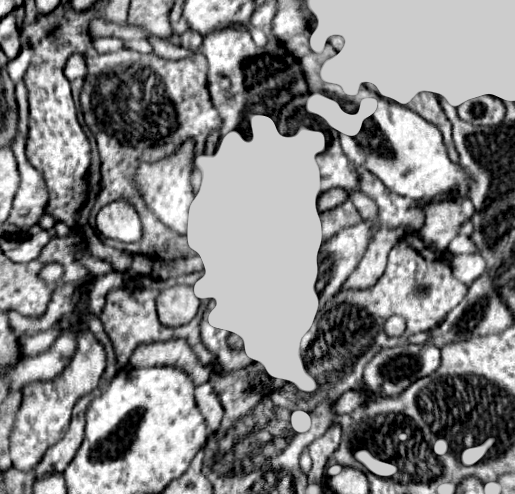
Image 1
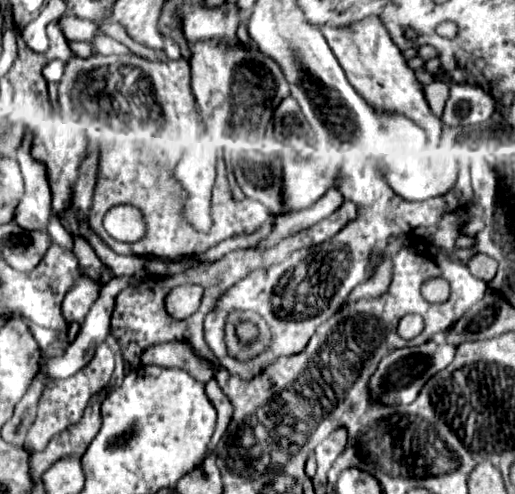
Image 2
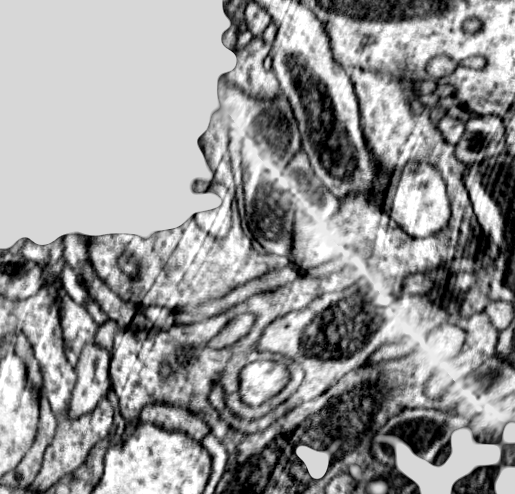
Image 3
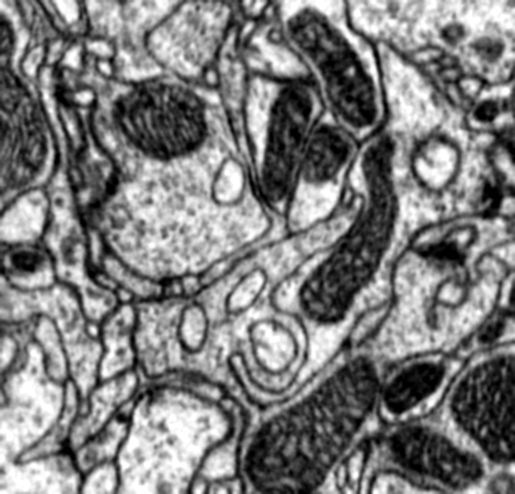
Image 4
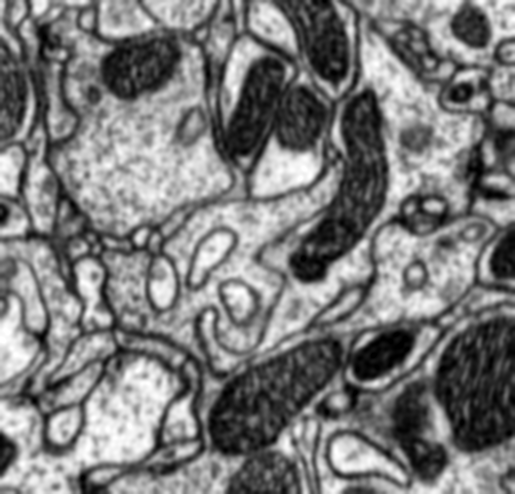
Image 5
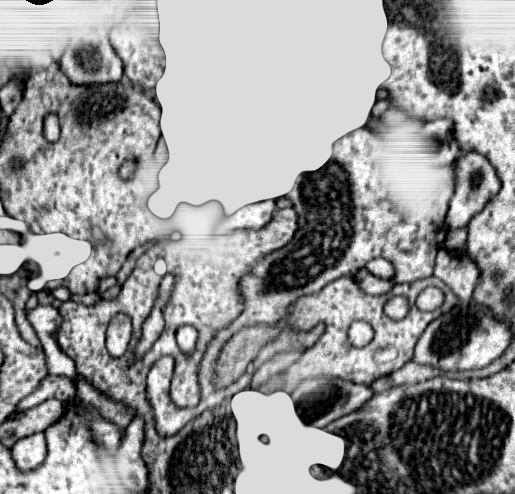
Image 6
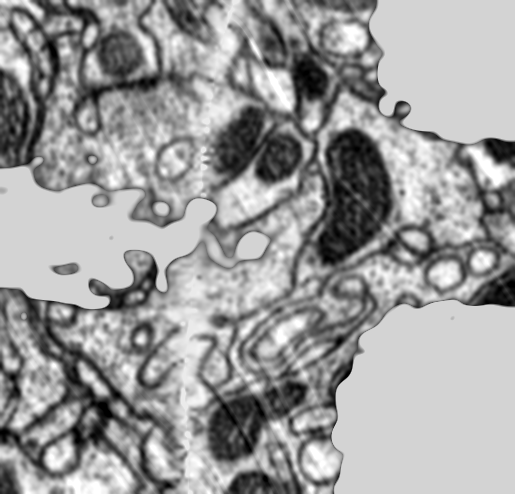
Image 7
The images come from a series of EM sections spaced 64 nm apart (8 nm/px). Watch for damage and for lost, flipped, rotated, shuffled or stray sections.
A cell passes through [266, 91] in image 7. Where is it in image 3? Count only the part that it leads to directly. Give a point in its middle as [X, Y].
[247, 69]

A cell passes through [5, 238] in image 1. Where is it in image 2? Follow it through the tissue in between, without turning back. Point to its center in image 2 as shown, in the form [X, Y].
[23, 249]

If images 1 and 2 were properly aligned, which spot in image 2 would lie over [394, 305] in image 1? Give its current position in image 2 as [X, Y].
[409, 304]

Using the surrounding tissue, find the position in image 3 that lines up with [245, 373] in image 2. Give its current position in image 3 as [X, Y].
[252, 418]

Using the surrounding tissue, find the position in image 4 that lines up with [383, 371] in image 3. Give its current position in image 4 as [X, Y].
[376, 326]

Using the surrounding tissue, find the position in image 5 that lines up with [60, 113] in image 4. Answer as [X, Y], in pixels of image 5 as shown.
[38, 71]

